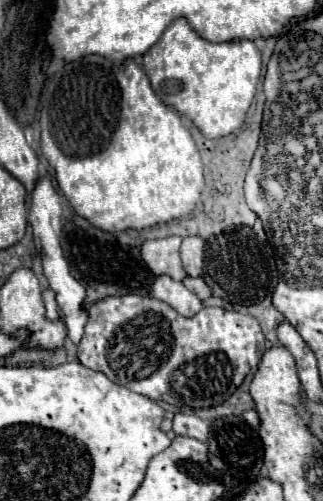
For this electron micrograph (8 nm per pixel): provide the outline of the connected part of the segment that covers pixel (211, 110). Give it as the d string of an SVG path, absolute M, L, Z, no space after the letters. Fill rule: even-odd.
M186 18L172 20L162 38L144 54L144 72L156 96L190 118L206 138L228 136L242 126L256 94L260 68L260 50L252 40L214 44L198 36Z

